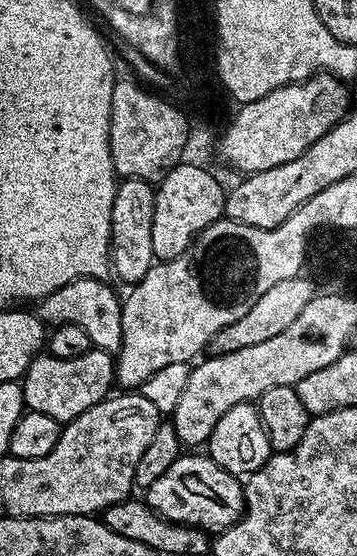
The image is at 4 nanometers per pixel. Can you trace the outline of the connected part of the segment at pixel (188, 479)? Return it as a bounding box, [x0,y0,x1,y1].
[145,454,245,533]

